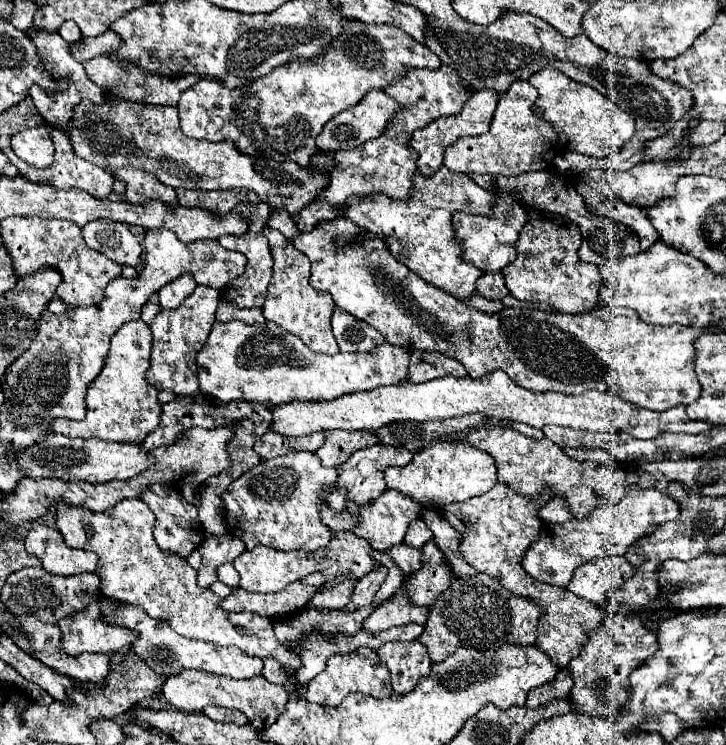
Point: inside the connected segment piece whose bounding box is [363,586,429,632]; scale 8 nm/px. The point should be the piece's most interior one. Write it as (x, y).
(398, 610)

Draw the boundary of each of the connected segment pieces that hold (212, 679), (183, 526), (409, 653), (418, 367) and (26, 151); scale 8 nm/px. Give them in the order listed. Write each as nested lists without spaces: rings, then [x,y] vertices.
[[[183,670],[181,674],[171,676],[163,684],[163,696],[177,710],[185,710],[185,712],[203,712],[205,706],[223,706],[223,708],[239,710],[247,716],[249,724],[255,728],[269,728],[271,724],[275,724],[277,716],[283,712],[289,700],[283,686],[271,684],[263,676],[233,680],[229,676],[215,676],[199,670]]]
[[[165,484],[147,486],[145,492],[141,494],[141,500],[157,516],[155,528],[153,528],[153,538],[155,538],[157,546],[163,552],[171,552],[171,554],[177,554],[181,558],[187,558],[199,546],[201,536],[203,536],[203,528],[201,528],[199,518],[197,518],[197,508],[191,506],[189,502],[185,502],[185,498],[177,490],[165,486]]]
[[[417,640],[413,642],[387,642],[377,650],[379,658],[391,672],[391,686],[395,694],[407,694],[415,688],[417,680],[431,672],[427,650]]]
[[[411,352],[411,366],[409,366],[409,380],[413,384],[443,378],[443,376],[467,376],[465,368],[451,360],[449,356],[443,356],[439,352]]]
[[[47,122],[39,128],[23,130],[23,132],[15,134],[11,140],[11,146],[13,146],[15,154],[21,160],[25,160],[27,164],[37,166],[37,168],[51,166],[55,148],[53,148],[51,138],[49,138],[49,124]]]

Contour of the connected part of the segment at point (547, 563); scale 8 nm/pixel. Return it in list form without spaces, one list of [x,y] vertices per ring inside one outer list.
[[[631,488],[631,492],[627,492],[627,496],[619,504],[613,504],[613,506],[605,504],[603,508],[597,508],[587,520],[569,520],[567,524],[551,524],[551,530],[547,530],[543,526],[541,538],[527,550],[521,564],[531,578],[545,582],[545,584],[551,584],[551,586],[567,588],[567,584],[571,582],[573,570],[577,566],[591,562],[595,558],[603,558],[603,556],[625,556],[629,546],[633,546],[643,536],[649,536],[651,532],[655,532],[657,526],[675,520],[677,516],[679,516],[679,504],[673,498],[667,498],[667,496],[663,496],[661,492],[655,492],[655,490],[643,492],[641,488]]]

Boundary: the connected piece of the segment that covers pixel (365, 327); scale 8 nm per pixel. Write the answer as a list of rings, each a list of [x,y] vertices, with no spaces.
[[[335,308],[333,312],[333,334],[341,352],[369,352],[385,342],[373,326],[357,320],[341,308]]]

